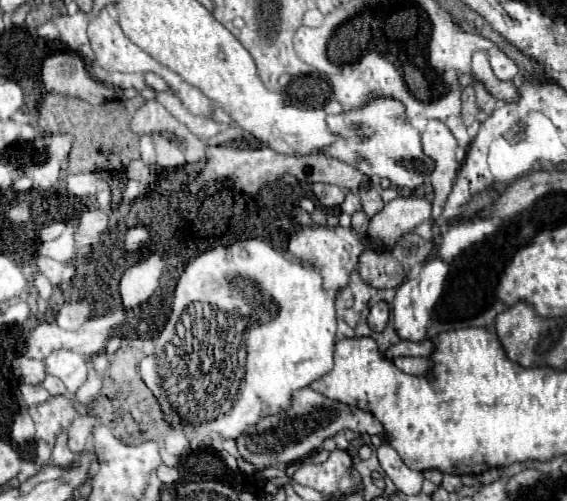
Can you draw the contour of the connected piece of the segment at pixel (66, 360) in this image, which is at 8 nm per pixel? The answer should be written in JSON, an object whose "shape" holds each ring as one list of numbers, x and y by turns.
{"shape":[[55,351,45,359,47,373,59,377,69,393,75,393,87,381,87,363,85,357,73,351]]}

